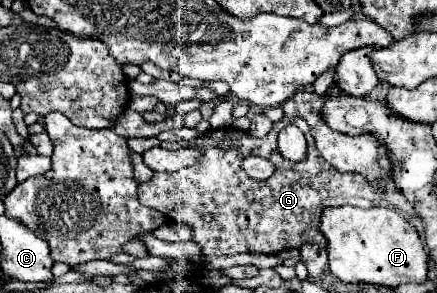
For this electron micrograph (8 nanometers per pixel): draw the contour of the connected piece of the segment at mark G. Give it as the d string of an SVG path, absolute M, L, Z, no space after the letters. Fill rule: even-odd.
M283 118L275 124L275 128L265 136L265 138L253 138L245 132L233 132L229 130L209 130L205 136L197 138L193 142L195 148L205 150L203 156L199 158L197 164L187 166L179 172L173 174L155 174L149 182L139 184L139 202L155 208L159 212L163 212L165 216L171 216L179 222L185 222L193 228L193 242L197 242L203 248L203 254L215 254L215 256L225 256L225 254L241 254L241 252L257 252L257 254L279 254L281 250L287 248L299 248L305 242L315 242L319 246L325 246L325 236L319 230L319 216L323 212L321 200L327 196L341 196L341 198L351 198L351 196L361 196L367 200L373 200L375 204L379 200L383 200L383 196L379 194L379 190L373 190L373 186L357 174L341 174L337 172L333 166L329 166L321 156L317 156L315 152L309 152L309 158L293 164L281 158L281 154L277 152L277 134L281 128L285 128L287 124L295 124L299 126L303 132L305 128L309 128L305 124L305 120L297 120L297 118ZM247 156L261 156L267 158L275 164L275 174L265 180L265 182L255 182L251 180L243 168L241 162ZM203 214L211 214L213 220L205 222Z

